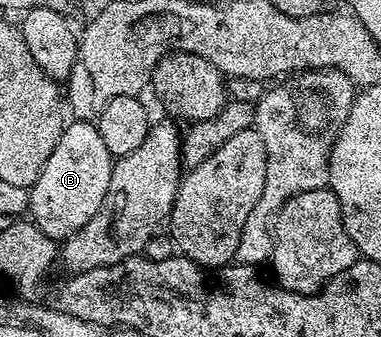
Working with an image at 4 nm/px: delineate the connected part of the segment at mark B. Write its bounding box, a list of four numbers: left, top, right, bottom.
[27,120,113,239]

